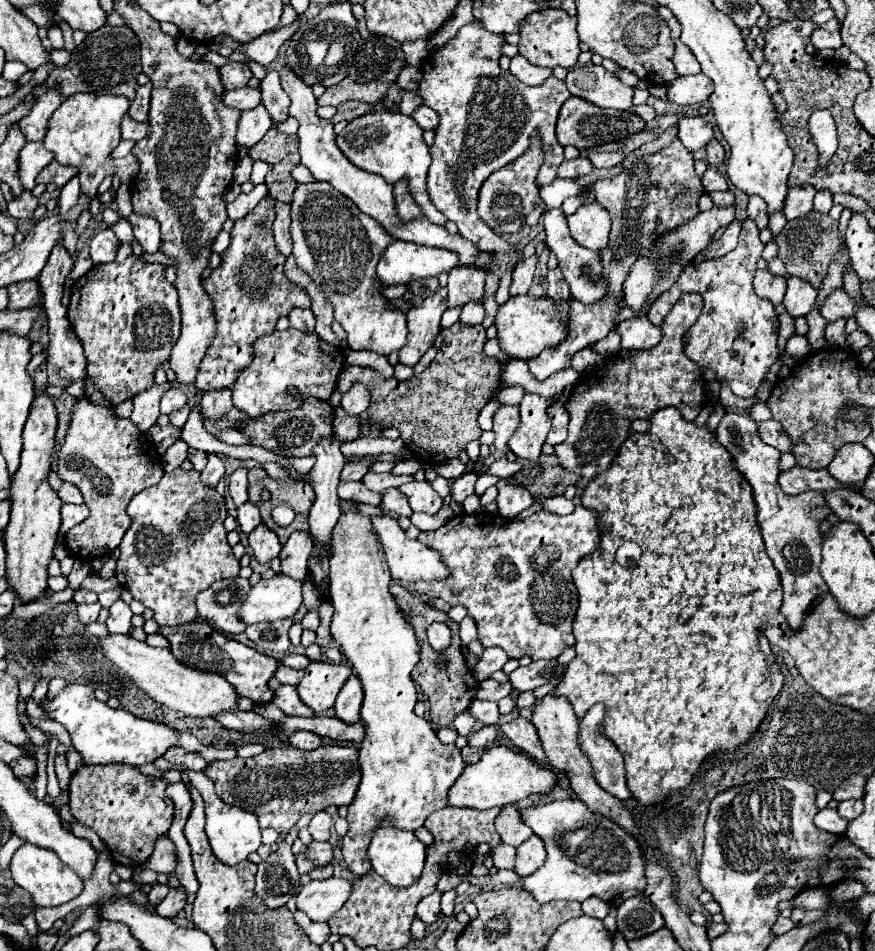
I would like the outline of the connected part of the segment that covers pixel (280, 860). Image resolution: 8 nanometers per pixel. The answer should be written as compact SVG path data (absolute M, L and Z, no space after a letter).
M291 828L285 840L269 854L267 860L259 864L255 880L255 896L269 900L269 908L285 906L285 902L299 894L299 872L295 866L295 856L291 844L297 838L297 830Z

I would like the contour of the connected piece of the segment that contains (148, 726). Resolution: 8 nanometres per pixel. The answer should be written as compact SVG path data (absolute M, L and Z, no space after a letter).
M69 684L51 704L43 702L43 708L49 712L51 720L57 720L69 730L73 748L81 754L85 764L121 762L121 764L141 766L163 756L169 746L177 746L173 728L137 718L125 712L123 708L117 708L117 710L109 708L105 702L99 702L93 696L91 686Z

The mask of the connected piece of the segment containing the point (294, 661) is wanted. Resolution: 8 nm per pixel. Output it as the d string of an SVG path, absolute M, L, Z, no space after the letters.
M285 654L281 658L281 662L285 666L291 666L291 668L297 668L297 670L303 670L307 664L309 664L309 658L305 654Z

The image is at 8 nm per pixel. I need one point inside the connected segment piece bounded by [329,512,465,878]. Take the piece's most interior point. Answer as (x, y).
(406, 772)

